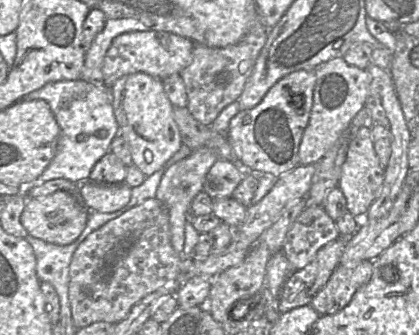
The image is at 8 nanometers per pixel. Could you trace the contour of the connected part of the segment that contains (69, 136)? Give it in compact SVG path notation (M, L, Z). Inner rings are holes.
M84 80L56 81L50 82L27 94L23 100L42 99L48 103L51 111L60 128L60 134L56 147L56 153L43 173L33 181L23 183L18 186L18 194L28 199L28 192L33 187L57 178L68 179L70 181L87 181L94 165L110 151L112 140L119 134L118 123L115 119L112 107L112 93L110 87L103 83L90 83Z

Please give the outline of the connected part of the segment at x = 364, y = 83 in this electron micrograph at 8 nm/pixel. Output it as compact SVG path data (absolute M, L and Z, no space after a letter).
M343 57L332 58L314 71L313 106L298 150L298 163L305 166L317 163L348 132L353 118L365 107L370 86L369 73L349 65Z

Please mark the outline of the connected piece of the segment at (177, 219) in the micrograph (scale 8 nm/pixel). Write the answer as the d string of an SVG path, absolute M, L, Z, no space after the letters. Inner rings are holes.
M209 148L194 150L190 155L170 166L163 174L157 188L155 198L161 201L169 213L171 244L177 254L181 254L184 246L184 227L186 213L194 197L202 192L205 177L218 160L215 152Z

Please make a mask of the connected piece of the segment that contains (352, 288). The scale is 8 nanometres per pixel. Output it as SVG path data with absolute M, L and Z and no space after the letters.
M372 261L354 267L338 265L325 286L313 297L310 306L320 315L334 314L349 304L356 291L372 277Z

